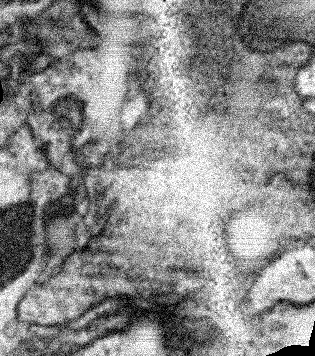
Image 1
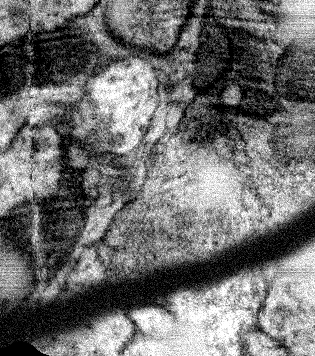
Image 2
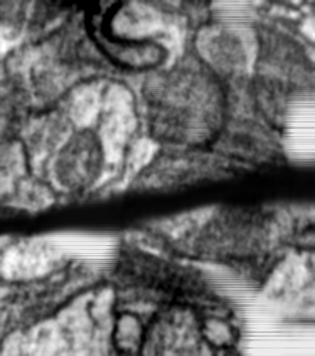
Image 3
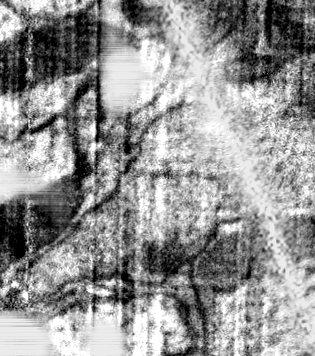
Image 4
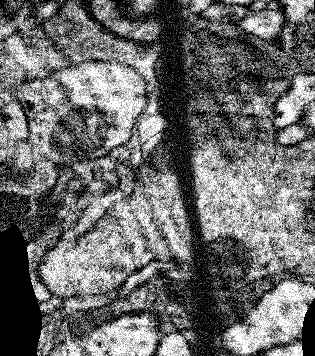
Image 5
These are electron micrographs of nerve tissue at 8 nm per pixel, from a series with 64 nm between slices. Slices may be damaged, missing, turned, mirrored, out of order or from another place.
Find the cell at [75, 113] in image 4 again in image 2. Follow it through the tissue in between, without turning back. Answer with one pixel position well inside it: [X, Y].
[76, 160]

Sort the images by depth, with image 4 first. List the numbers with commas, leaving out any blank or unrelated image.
4, 2, 1, 3, 5

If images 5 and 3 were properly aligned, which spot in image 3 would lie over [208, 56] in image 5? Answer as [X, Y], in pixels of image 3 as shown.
[260, 72]

